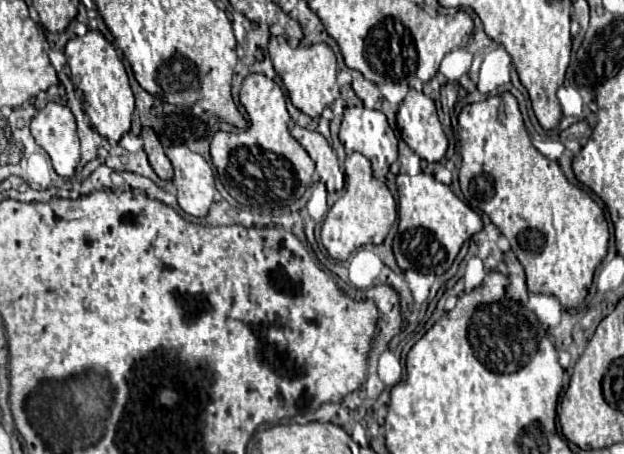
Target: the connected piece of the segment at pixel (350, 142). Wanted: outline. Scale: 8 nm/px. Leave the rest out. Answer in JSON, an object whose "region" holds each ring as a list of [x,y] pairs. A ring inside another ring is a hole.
{"region":[[[361,105],[347,107],[343,121],[341,121],[341,129],[339,129],[339,141],[343,143],[347,155],[353,153],[353,151],[365,155],[373,165],[373,175],[379,181],[386,180],[389,165],[397,159],[397,137],[395,137],[393,129],[389,127],[389,123],[387,123],[387,119],[381,111],[367,109],[367,107],[361,107]]]}

